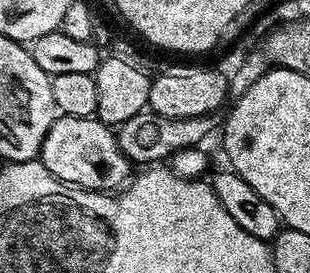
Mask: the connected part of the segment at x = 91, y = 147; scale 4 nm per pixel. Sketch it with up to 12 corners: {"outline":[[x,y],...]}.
{"outline":[[58,115],[39,159],[56,180],[112,193],[131,176],[116,131]]}

